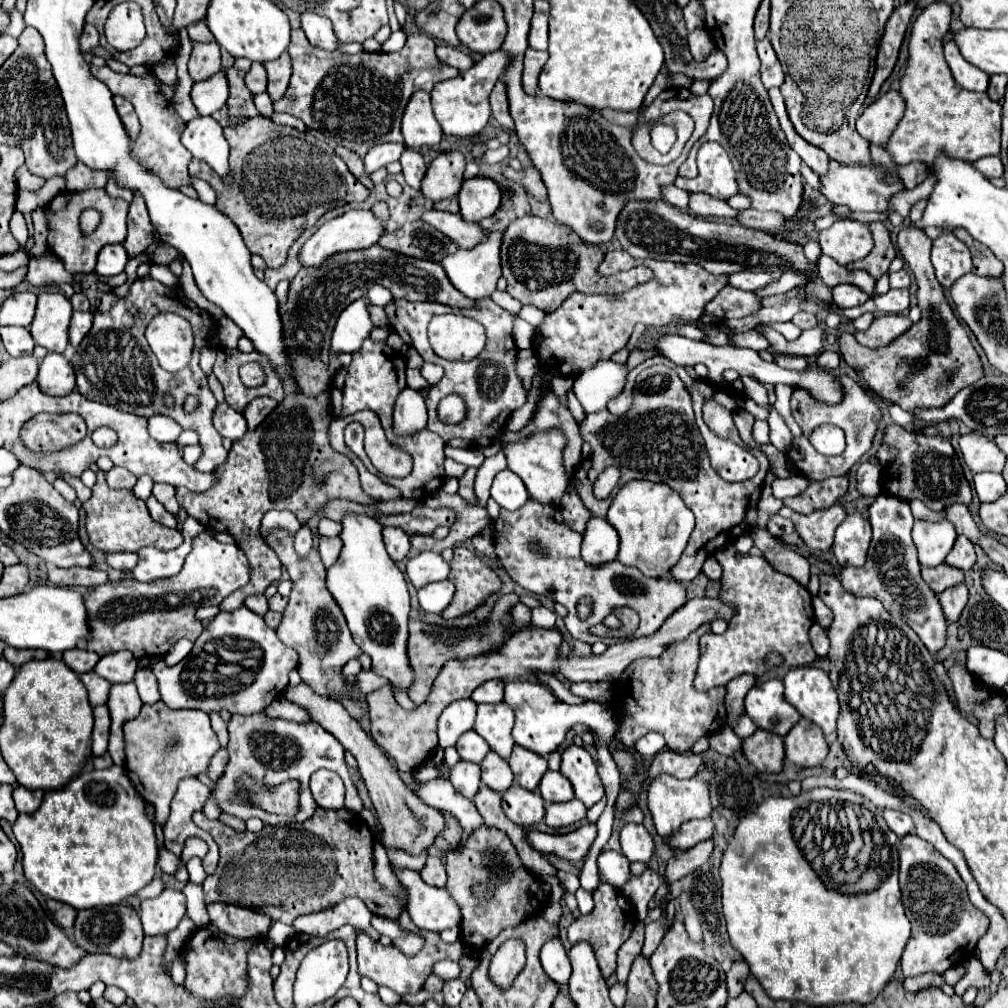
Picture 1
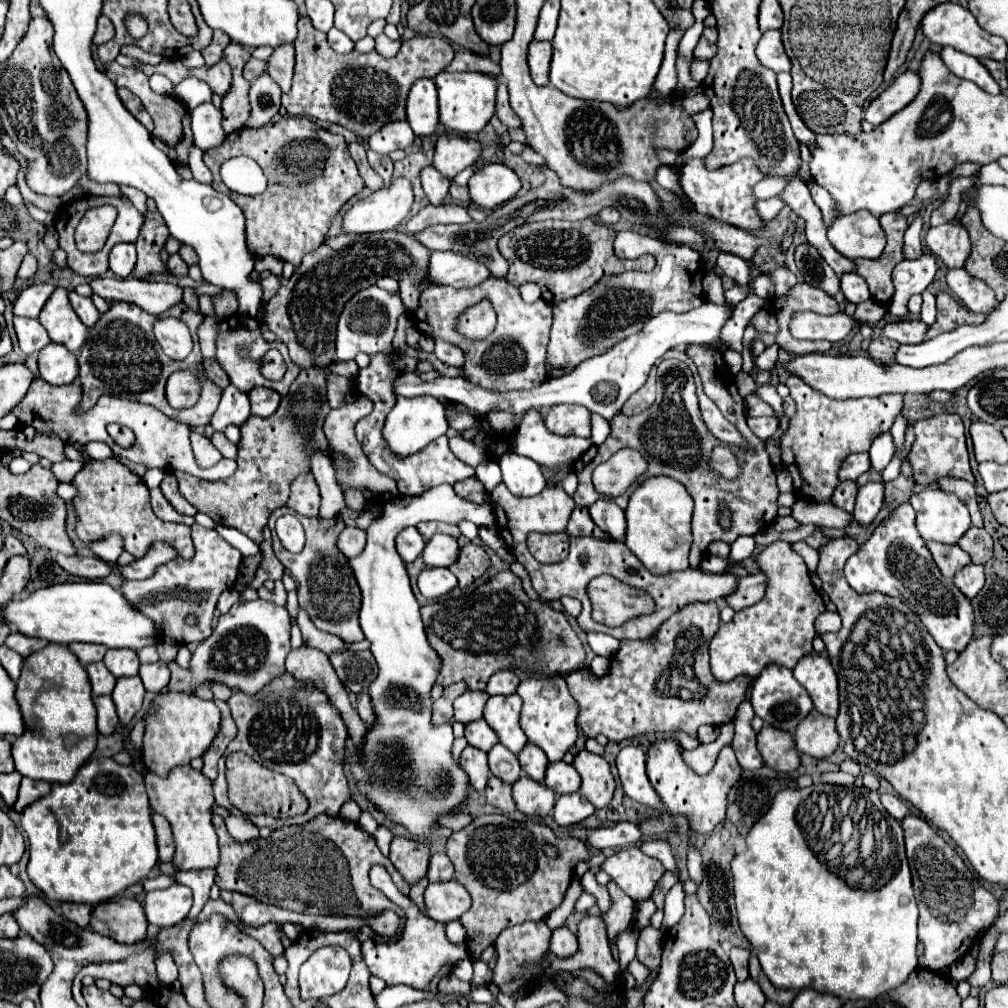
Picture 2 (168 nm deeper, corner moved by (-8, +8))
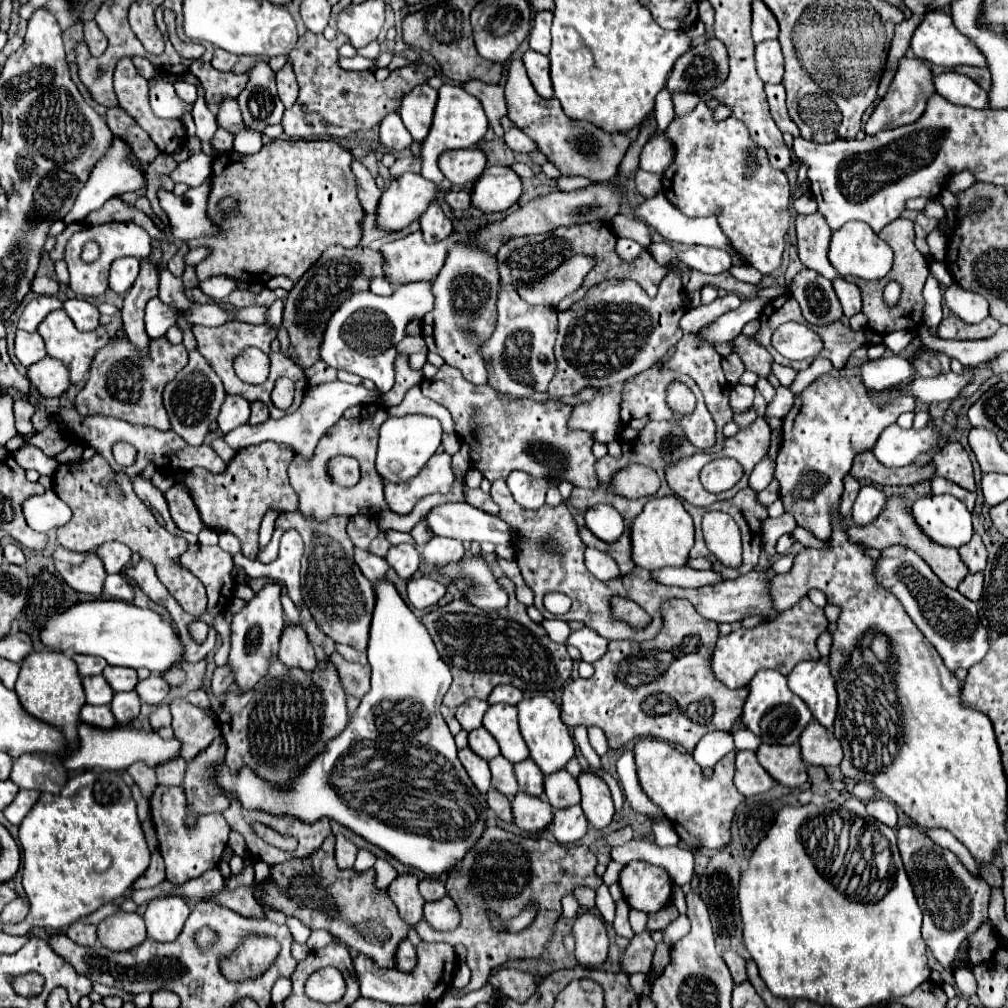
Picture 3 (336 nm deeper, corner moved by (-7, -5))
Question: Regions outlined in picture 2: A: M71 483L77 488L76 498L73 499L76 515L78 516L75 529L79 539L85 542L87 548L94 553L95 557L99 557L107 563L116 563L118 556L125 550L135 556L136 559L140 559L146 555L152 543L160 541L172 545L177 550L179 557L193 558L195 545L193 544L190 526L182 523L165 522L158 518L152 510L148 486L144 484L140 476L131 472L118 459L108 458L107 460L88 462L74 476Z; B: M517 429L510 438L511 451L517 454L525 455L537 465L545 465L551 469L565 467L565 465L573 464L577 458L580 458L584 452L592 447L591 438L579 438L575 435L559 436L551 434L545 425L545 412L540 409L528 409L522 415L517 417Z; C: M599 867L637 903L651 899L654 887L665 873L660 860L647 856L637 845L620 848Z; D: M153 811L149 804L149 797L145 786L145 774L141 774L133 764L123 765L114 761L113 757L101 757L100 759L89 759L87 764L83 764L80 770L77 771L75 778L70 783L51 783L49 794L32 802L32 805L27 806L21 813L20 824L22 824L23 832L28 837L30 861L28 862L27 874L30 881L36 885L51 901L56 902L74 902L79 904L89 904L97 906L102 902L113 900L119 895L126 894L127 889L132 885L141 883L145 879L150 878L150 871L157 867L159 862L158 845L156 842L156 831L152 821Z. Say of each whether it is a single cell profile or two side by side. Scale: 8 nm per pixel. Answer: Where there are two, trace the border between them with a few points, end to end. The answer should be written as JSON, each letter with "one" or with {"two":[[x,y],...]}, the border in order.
{"A":{"two":[[87,545],[110,534],[116,534],[121,539],[124,549]]},"B":"one","C":"one","D":"one"}

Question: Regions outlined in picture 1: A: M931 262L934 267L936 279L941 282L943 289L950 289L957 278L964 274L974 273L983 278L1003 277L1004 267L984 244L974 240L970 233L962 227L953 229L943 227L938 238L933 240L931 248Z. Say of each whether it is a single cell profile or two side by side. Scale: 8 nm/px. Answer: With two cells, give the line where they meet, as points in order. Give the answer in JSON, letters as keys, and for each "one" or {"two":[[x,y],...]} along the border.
{"A":{"two":[[954,230],[952,232],[969,250],[971,272]]}}

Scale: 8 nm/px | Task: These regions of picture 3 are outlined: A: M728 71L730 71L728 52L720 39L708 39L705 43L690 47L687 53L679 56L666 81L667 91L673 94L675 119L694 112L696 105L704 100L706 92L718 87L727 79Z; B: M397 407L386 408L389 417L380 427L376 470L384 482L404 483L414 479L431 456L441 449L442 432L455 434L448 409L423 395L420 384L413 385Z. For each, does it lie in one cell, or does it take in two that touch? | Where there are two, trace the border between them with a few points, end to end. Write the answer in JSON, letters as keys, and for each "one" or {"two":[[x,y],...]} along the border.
{"A":{"two":[[673,94],[677,91],[683,93],[691,92],[702,97]]},"B":{"two":[[389,416],[407,413],[428,414],[438,420],[442,431]]}}

